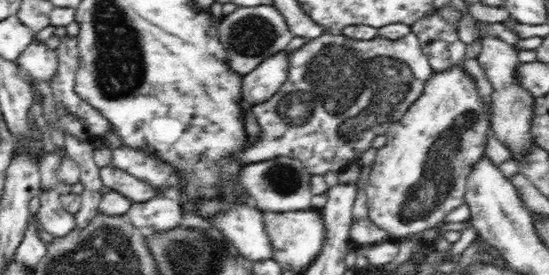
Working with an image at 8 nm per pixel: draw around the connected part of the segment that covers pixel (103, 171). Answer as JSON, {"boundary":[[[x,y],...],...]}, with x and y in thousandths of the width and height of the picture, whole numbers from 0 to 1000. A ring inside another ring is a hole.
{"boundary":[[[202,600],[182,607],[182,647],[188,676],[222,705],[240,738],[266,735],[286,713],[286,695],[277,691],[273,669]]]}

